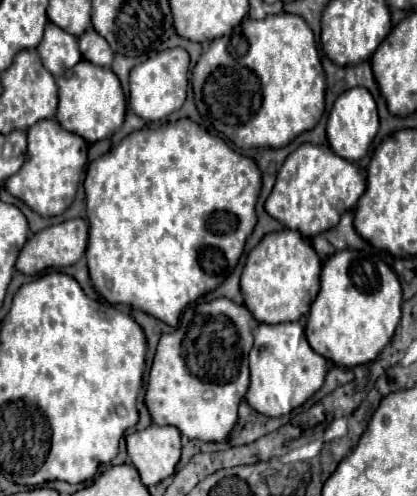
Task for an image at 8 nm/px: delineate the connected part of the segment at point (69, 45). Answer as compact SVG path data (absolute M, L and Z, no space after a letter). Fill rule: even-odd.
M49 23L45 27L45 35L37 47L37 53L39 53L45 69L53 77L61 75L63 71L71 69L75 63L81 61L77 39L53 23Z

